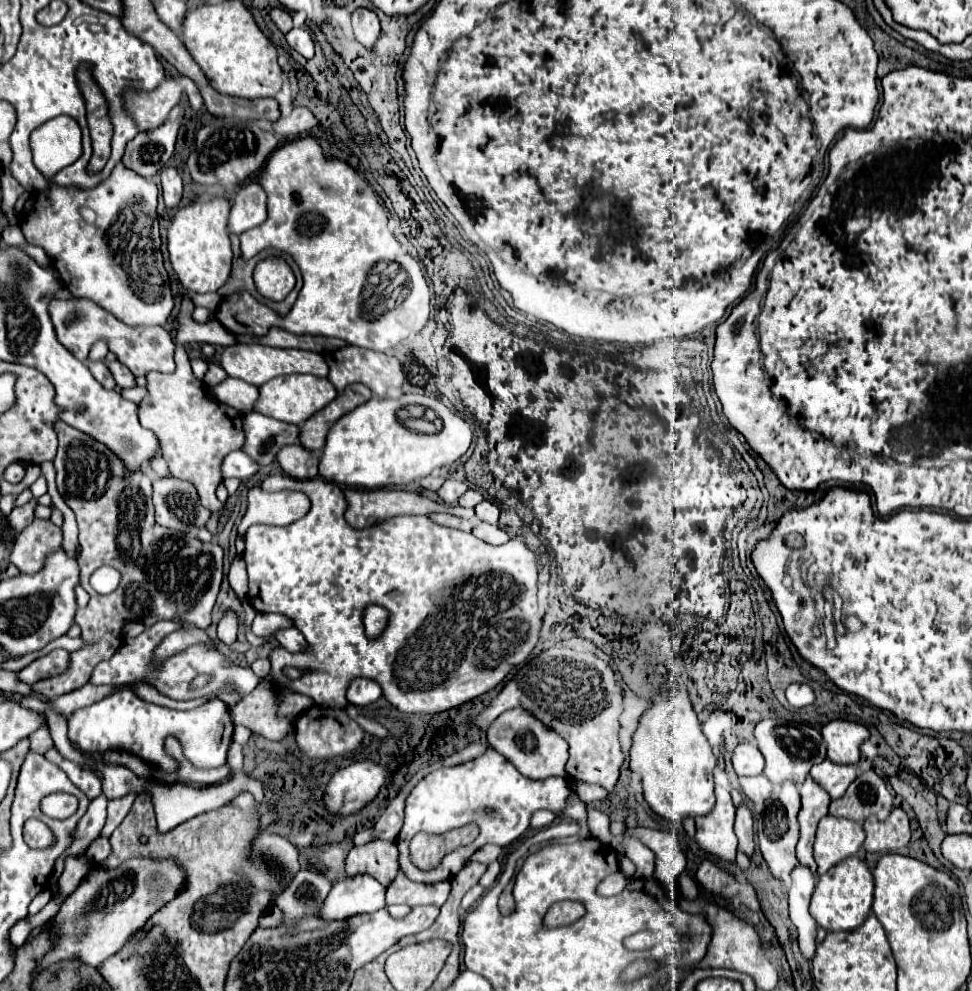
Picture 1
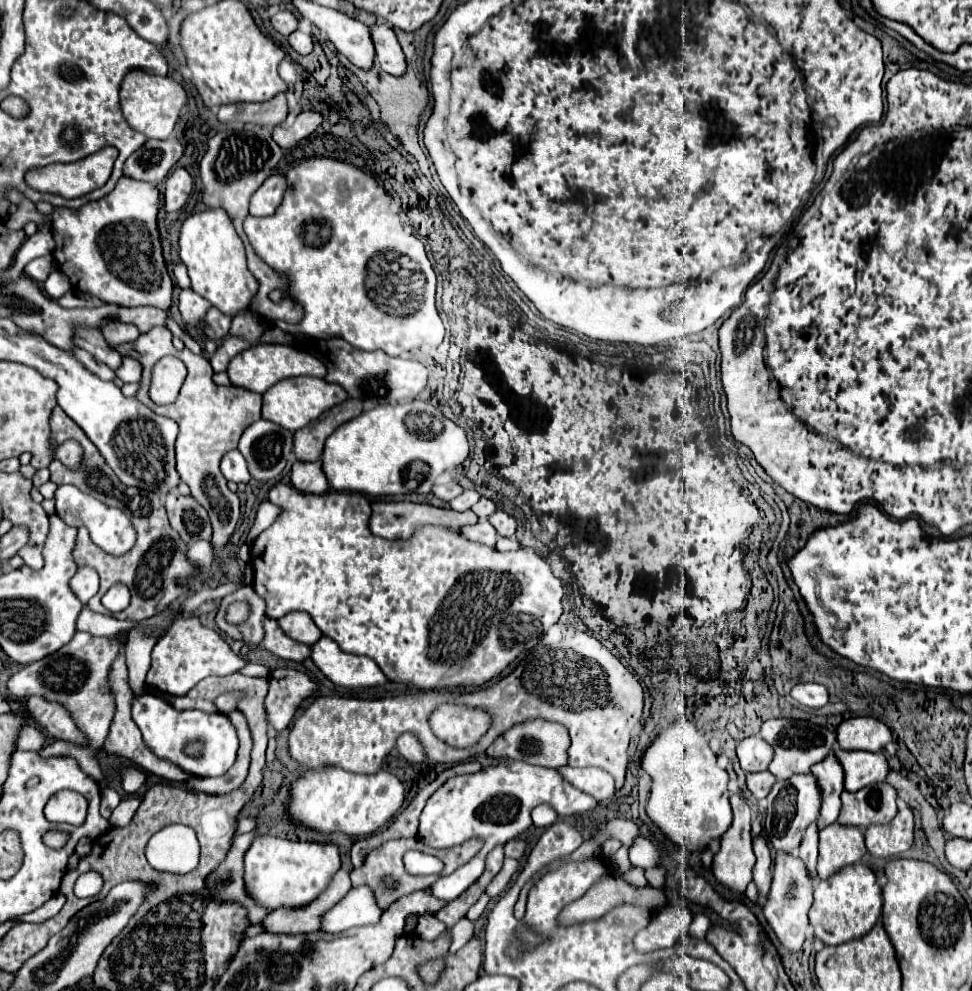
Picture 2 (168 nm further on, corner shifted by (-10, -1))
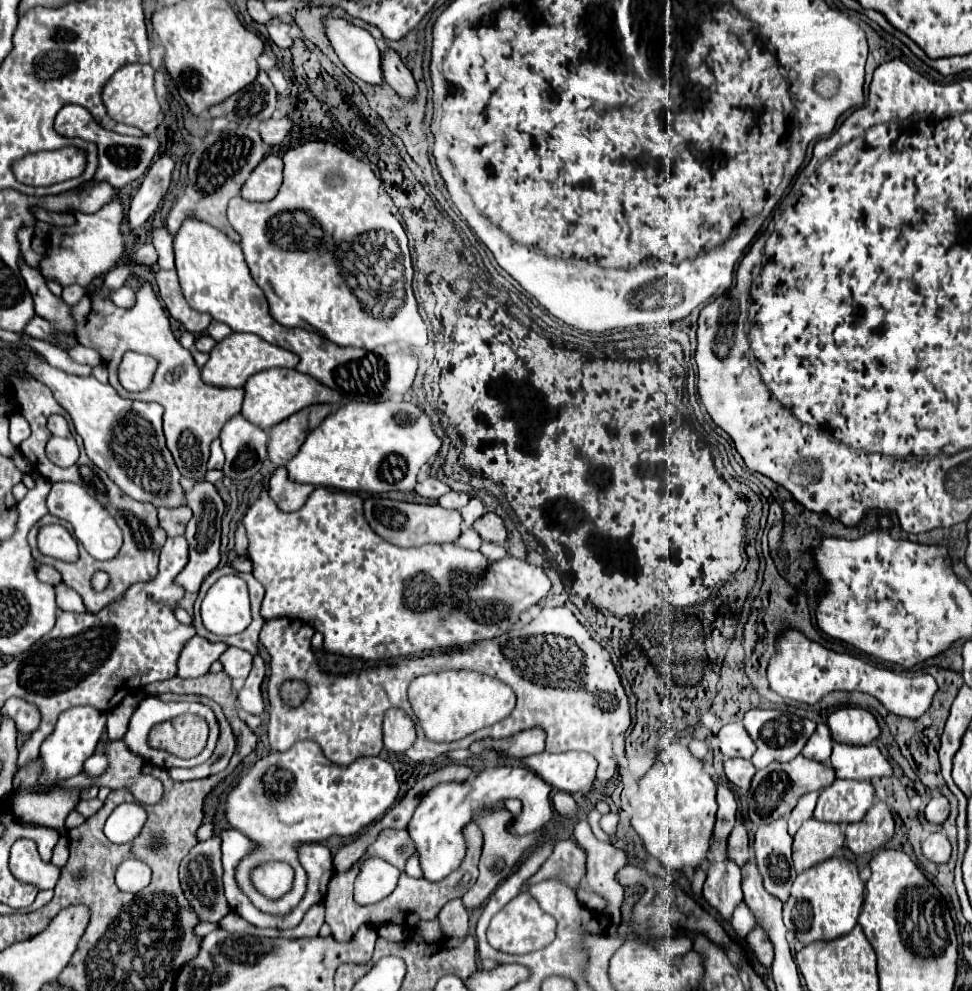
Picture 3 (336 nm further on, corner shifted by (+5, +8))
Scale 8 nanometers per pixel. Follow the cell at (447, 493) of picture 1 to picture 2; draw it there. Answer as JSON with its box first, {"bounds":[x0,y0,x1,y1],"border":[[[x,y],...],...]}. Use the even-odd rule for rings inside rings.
{"bounds":[449,490,479,512],"border":[[[463,490],[457,498],[453,498],[449,504],[453,510],[457,512],[463,512],[463,510],[469,510],[475,502],[479,500],[479,492],[477,490]]]}

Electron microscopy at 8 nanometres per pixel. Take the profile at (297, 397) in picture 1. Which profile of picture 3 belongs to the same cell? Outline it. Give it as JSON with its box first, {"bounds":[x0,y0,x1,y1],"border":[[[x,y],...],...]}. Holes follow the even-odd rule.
{"bounds":[240,369,340,429],"border":[[[266,369],[260,373],[254,373],[246,385],[244,385],[244,403],[242,403],[242,411],[240,415],[244,415],[248,421],[252,421],[256,427],[260,429],[270,429],[274,425],[278,425],[280,421],[288,419],[290,415],[294,415],[296,411],[308,407],[308,405],[316,405],[316,403],[328,403],[328,405],[338,405],[340,403],[340,393],[324,387],[322,383],[318,383],[316,379],[298,373],[296,369]]]}

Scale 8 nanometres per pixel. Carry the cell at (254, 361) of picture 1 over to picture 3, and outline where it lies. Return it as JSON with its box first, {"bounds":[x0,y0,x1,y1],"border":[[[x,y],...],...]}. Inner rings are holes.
{"bounds":[200,333,298,387],"border":[[[230,333],[226,339],[218,341],[214,349],[210,351],[208,363],[200,369],[202,379],[206,385],[212,387],[242,387],[246,379],[258,371],[272,369],[272,367],[294,367],[298,363],[298,357],[292,351],[286,351],[282,347],[276,347],[256,335],[244,335],[244,333]]]}

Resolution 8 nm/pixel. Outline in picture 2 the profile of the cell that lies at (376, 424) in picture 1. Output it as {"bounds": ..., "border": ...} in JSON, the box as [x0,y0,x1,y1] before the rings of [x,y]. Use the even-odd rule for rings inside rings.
{"bounds":[321,404,469,496],"border":[[[383,404],[339,426],[327,438],[321,456],[329,486],[339,492],[361,492],[365,496],[399,496],[409,492],[427,494],[441,472],[463,464],[469,456],[469,438],[461,426],[439,412],[435,418],[443,422],[441,434],[433,440],[423,440],[407,430],[405,416],[409,412],[417,412],[415,404]]]}

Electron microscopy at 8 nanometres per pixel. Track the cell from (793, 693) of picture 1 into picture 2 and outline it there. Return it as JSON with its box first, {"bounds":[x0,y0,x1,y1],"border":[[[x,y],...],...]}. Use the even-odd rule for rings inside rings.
{"bounds":[791,684,829,708],"border":[[[797,684],[793,690],[791,690],[791,696],[807,706],[807,708],[821,708],[827,704],[829,700],[829,694],[827,694],[827,688],[821,686],[821,684]]]}

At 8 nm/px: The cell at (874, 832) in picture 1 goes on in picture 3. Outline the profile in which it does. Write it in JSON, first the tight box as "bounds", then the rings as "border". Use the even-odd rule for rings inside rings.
{"bounds":[846,803,894,853],"border":[[[874,803],[866,817],[846,827],[846,845],[852,853],[872,853],[894,835],[894,817],[886,803]]]}

